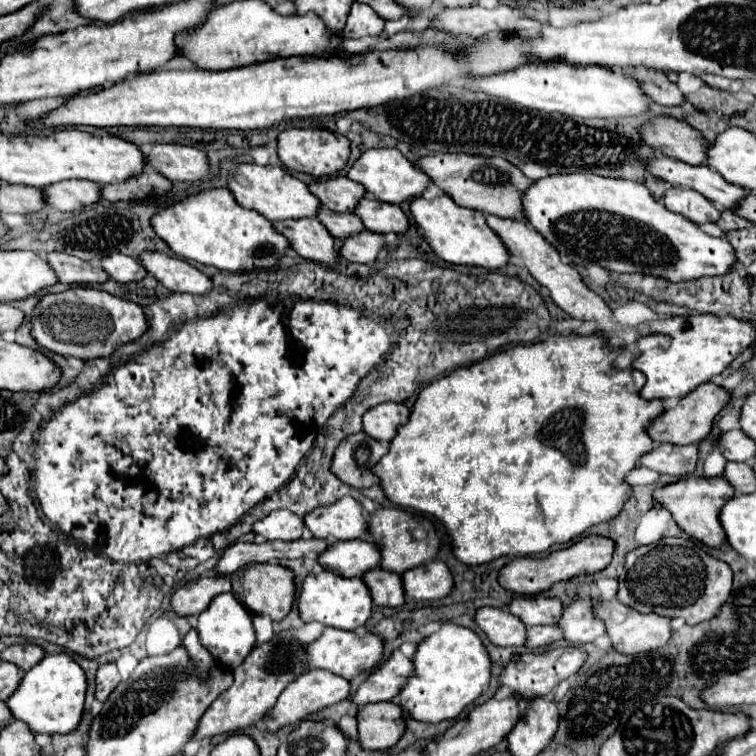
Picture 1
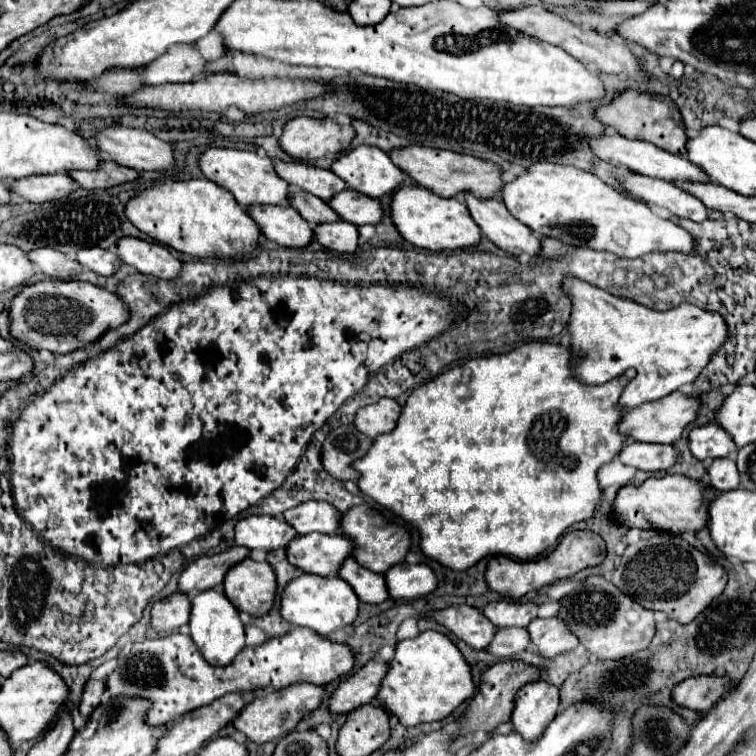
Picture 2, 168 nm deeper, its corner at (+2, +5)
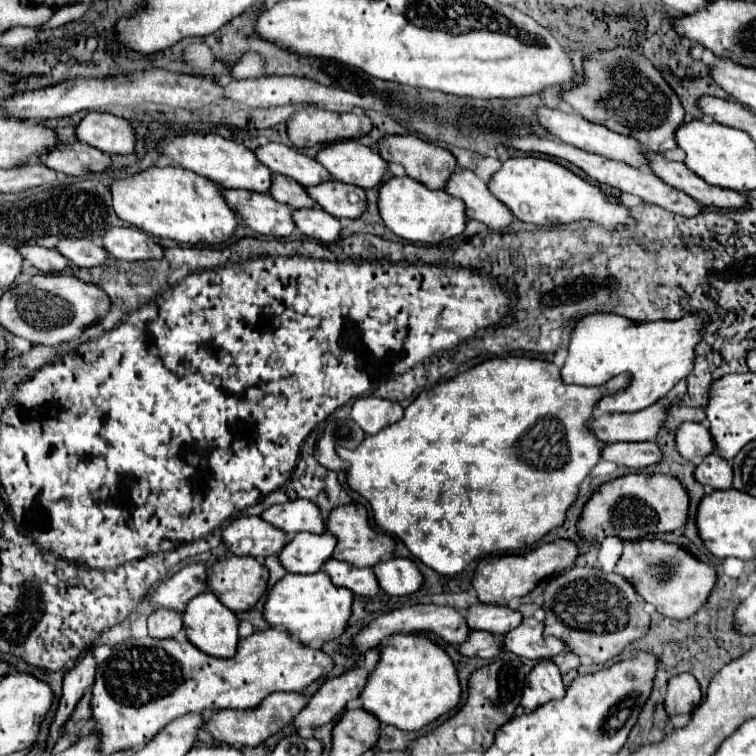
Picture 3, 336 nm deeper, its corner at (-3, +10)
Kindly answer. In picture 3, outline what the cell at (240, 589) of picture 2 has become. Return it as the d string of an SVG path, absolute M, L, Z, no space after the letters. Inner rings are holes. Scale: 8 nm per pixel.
M226 555L222 559L216 559L206 569L206 575L208 575L206 577L208 589L234 613L242 613L242 611L248 611L250 607L254 607L256 601L266 591L266 583L268 583L268 569L260 561L256 561L252 557Z

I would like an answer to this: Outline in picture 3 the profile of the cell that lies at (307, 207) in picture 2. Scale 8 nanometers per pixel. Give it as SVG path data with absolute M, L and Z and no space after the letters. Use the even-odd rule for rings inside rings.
M272 175L272 185L270 185L270 197L274 197L276 201L282 201L284 205L292 207L292 209L302 209L302 207L312 207L316 205L304 191L304 187L300 187L300 183L292 181L290 177L284 175Z

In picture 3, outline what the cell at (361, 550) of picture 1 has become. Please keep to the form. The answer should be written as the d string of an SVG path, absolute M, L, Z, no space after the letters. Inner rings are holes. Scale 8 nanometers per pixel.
M296 533L294 539L284 545L278 559L288 573L308 575L322 569L324 561L332 557L334 547L336 539L330 533Z

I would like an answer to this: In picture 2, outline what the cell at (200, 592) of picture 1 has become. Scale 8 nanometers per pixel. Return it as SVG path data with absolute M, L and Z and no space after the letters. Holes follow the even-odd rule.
M175 592L153 604L151 624L155 630L159 630L159 634L171 634L175 628L189 622L189 612L191 612L189 596Z

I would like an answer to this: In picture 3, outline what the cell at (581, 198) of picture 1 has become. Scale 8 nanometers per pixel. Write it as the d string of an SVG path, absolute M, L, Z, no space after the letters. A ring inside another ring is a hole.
M526 155L526 157L506 159L502 167L490 177L488 189L498 201L502 201L512 211L516 219L538 227L568 225L582 219L590 219L606 229L614 229L618 225L624 227L634 225L634 219L630 217L628 209L610 201L606 197L606 191L580 179L566 167L542 157Z

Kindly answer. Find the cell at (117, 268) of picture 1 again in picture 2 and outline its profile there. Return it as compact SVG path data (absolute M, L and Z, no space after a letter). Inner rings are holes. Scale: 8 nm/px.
M85 248L77 252L77 260L87 266L89 270L101 274L101 276L113 276L123 264L119 262L119 256L111 250L103 248Z

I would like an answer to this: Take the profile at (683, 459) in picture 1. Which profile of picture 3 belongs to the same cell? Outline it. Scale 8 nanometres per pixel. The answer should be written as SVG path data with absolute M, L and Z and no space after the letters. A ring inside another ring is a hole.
M644 441L644 443L610 443L602 449L602 459L612 461L622 467L642 469L662 459L662 453L656 443Z

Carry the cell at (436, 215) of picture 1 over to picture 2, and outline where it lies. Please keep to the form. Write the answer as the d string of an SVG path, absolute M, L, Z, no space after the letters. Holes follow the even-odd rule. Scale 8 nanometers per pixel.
M401 186L391 200L391 216L401 236L417 248L431 252L465 250L481 242L481 230L459 198L443 198L423 186Z

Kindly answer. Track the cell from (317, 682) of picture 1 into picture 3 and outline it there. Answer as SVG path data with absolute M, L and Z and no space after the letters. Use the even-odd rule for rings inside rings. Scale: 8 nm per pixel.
M272 693L268 695L260 705L252 709L224 709L210 715L210 719L202 725L202 731L206 731L216 743L226 743L230 747L246 747L246 745L260 745L270 735L278 733L282 727L290 725L294 715L308 703L300 693Z

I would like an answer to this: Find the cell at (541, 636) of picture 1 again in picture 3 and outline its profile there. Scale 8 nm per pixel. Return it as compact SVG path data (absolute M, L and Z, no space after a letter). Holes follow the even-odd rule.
M472 631L464 643L456 645L458 653L464 657L480 657L480 659L494 659L502 653L502 645L498 637L484 631Z

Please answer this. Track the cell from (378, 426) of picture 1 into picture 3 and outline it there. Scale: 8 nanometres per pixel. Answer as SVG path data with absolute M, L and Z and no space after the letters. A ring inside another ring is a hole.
M360 397L352 405L352 413L350 413L350 417L368 435L374 435L384 427L400 421L402 415L404 415L404 409L400 407L400 403L380 399L380 397Z

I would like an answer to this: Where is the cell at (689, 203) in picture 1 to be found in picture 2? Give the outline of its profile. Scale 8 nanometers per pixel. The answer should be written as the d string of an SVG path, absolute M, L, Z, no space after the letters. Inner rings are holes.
M621 172L621 184L631 192L633 198L655 204L659 208L667 208L679 218L689 218L695 222L707 218L707 206L703 206L693 194L687 194L687 190L681 190L673 182L649 178L635 172Z

